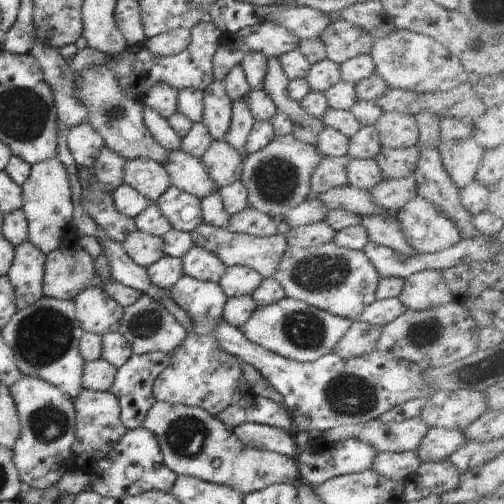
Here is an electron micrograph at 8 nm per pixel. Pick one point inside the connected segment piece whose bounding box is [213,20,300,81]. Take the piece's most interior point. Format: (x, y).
(270, 39)

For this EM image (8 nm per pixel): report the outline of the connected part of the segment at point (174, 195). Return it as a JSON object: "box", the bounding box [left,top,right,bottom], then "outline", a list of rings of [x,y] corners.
{"box":[155,186,203,233],"outline":[[[174,186],[155,200],[162,214],[172,225],[172,229],[190,233],[203,223],[201,200]]]}

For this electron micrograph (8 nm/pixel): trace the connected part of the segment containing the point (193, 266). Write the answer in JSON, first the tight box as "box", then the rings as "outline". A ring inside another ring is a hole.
{"box":[181,245,225,284],"outline":[[[194,245],[192,250],[181,258],[184,274],[200,280],[220,284],[224,276],[225,264],[212,252]]]}

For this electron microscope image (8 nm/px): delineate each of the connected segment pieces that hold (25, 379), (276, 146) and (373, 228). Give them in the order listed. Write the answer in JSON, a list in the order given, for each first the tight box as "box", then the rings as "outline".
[{"box":[10,375,75,490],"outline":[[[22,375],[22,378],[14,384],[14,386],[10,387],[10,394],[12,394],[12,398],[14,398],[14,402],[16,403],[16,408],[18,412],[18,418],[20,422],[20,436],[16,439],[14,443],[14,448],[12,448],[13,452],[13,461],[18,470],[18,476],[23,485],[29,488],[38,488],[41,490],[48,490],[48,488],[52,488],[59,480],[66,474],[66,472],[70,472],[70,470],[74,470],[74,466],[72,464],[72,460],[70,457],[72,456],[71,446],[75,439],[75,401],[72,400],[72,397],[69,397],[67,394],[64,394],[62,390],[56,388],[56,386],[52,386],[52,384],[48,384],[48,382],[44,382],[42,378],[34,378],[34,376],[30,375]]]},{"box":[241,135,323,220],"outline":[[[294,135],[275,136],[268,146],[243,159],[241,181],[248,191],[248,208],[253,208],[277,220],[304,200],[313,196],[310,178],[323,155],[308,142]]]},{"box":[360,214,416,256],"outline":[[[372,214],[360,219],[360,223],[366,232],[370,241],[376,244],[391,248],[402,256],[412,256],[416,250],[404,240],[404,234],[399,226],[396,215],[393,214]]]}]

